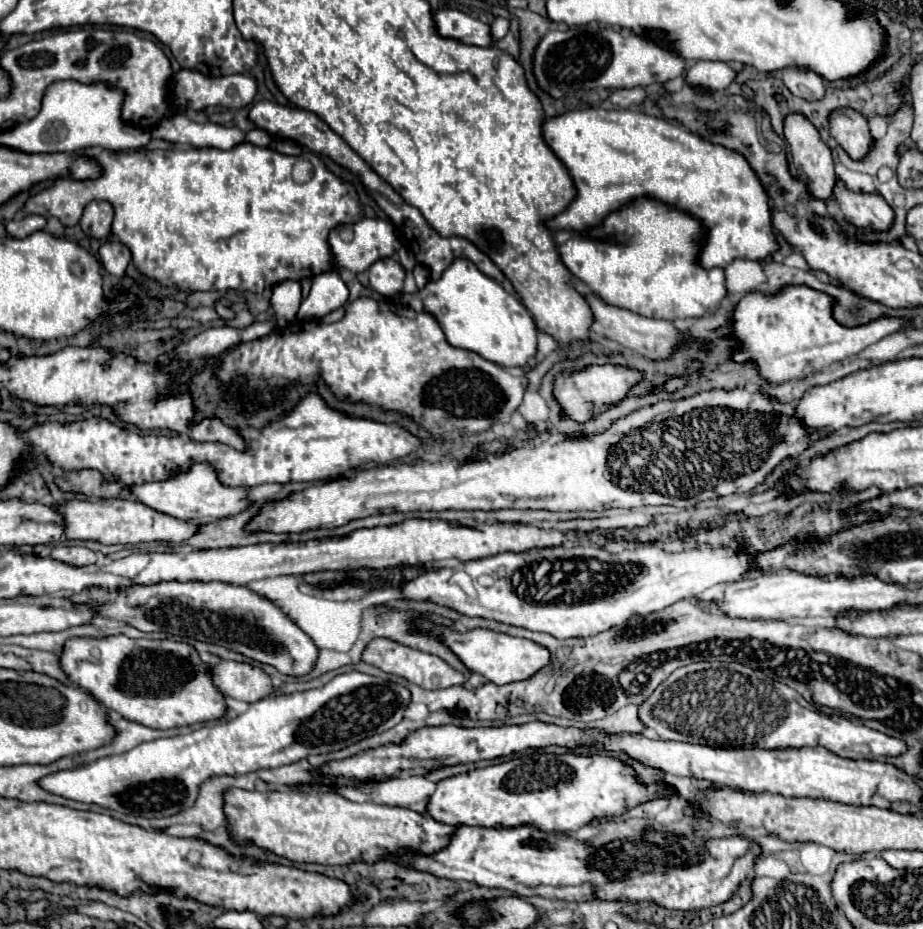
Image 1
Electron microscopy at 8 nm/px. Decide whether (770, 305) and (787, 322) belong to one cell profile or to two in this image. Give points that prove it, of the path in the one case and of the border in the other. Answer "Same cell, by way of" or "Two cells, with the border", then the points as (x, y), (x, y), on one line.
Same cell, by way of (788, 320)

